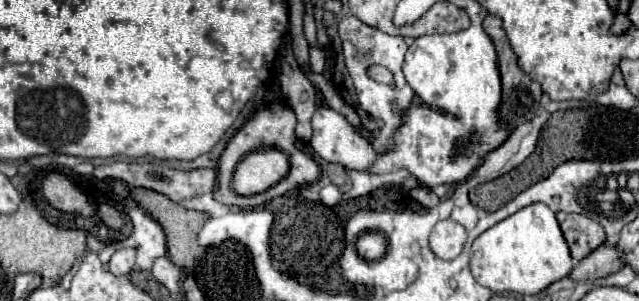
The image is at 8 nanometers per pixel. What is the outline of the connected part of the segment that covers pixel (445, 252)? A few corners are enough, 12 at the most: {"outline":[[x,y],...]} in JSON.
{"outline":[[445,218],[435,224],[429,244],[435,256],[461,254],[467,230]]}

